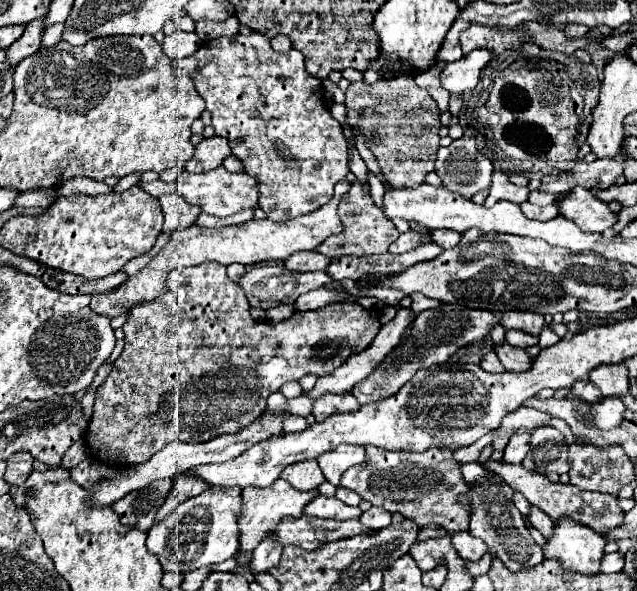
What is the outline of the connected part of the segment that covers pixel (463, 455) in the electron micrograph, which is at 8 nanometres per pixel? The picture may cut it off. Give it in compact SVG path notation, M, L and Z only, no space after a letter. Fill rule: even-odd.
M487 434L487 436L483 436L483 438L479 438L475 444L471 444L471 446L463 446L463 448L457 448L453 454L455 454L455 460L457 462L462 463L471 463L477 460L477 456L479 456L479 452L481 452L481 448L483 446L489 446L493 440L491 440L491 436Z

